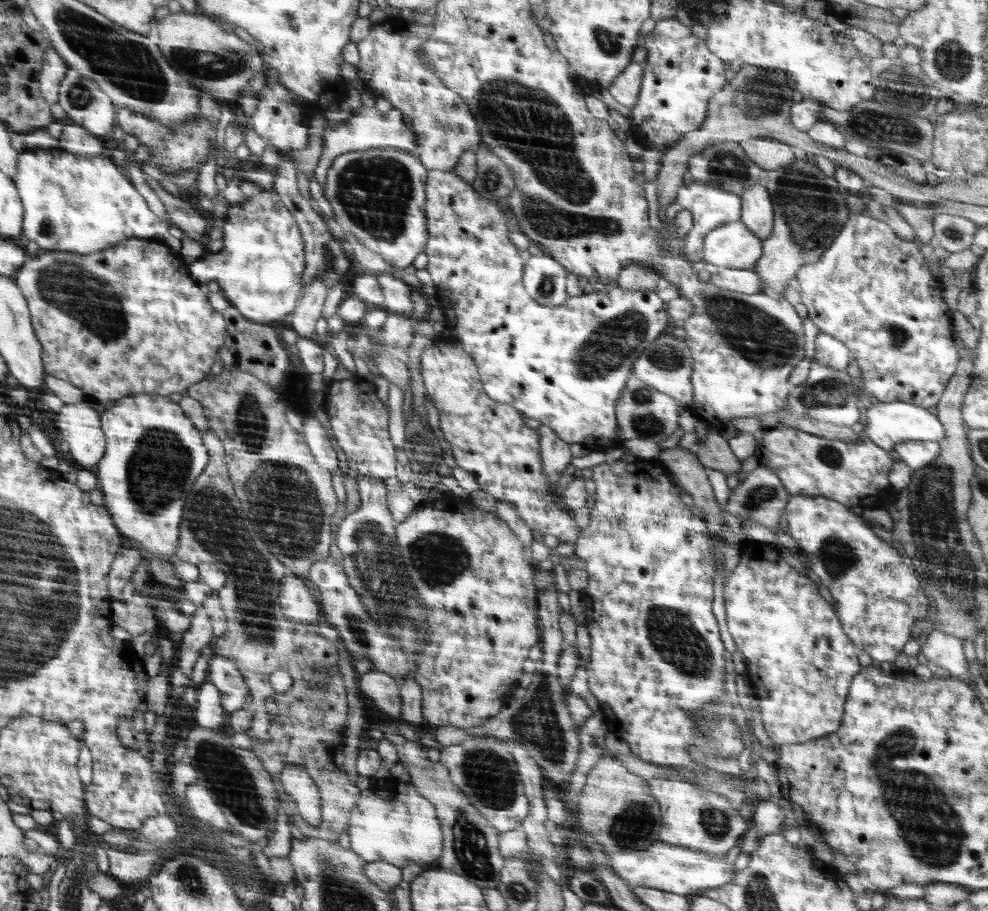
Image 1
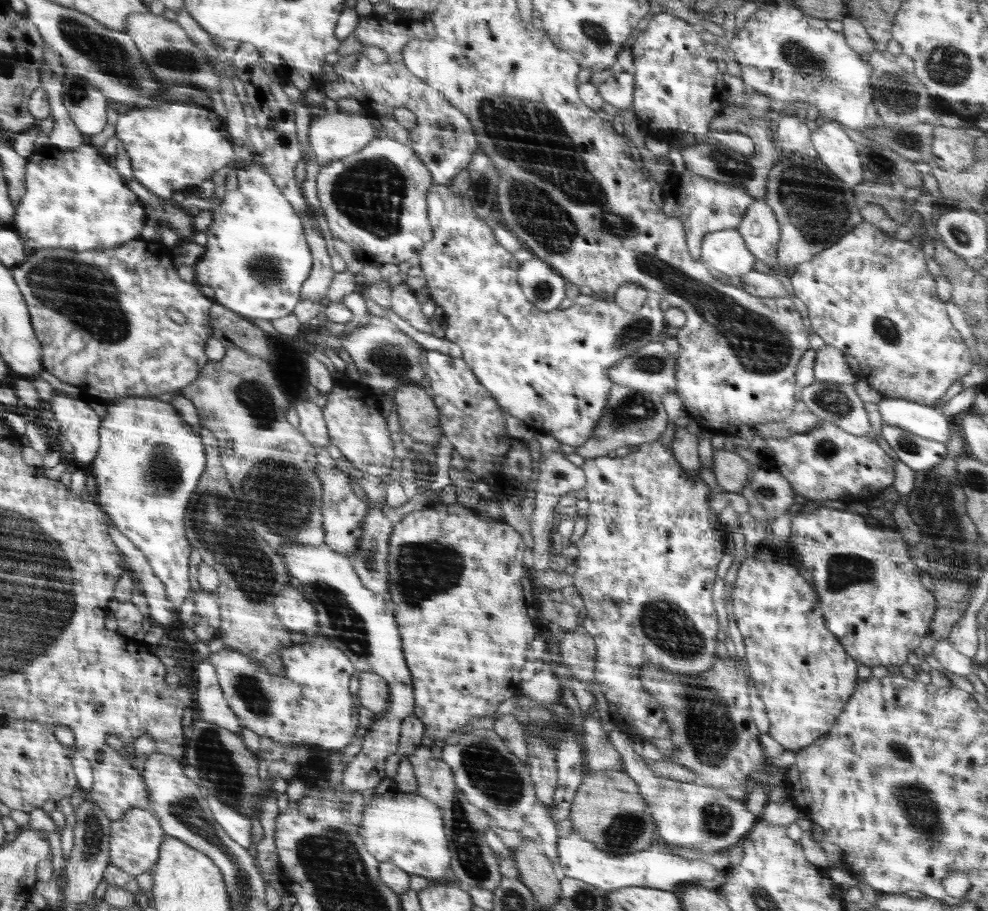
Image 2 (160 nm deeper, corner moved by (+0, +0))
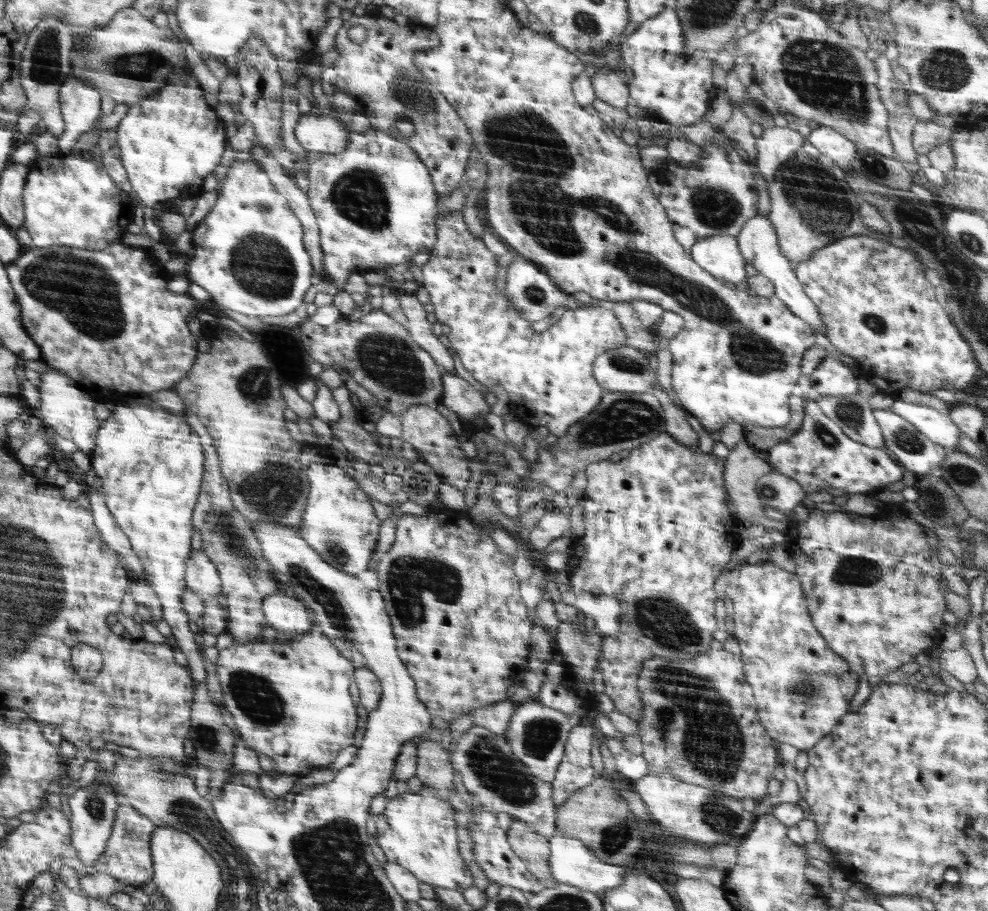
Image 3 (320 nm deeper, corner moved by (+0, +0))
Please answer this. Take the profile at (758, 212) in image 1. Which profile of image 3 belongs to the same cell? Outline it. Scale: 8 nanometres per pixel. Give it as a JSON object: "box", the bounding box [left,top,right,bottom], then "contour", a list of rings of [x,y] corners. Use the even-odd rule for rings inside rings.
{"box":[735,213,824,335],"contour":[[[757,213],[744,224],[742,230],[735,237],[744,263],[752,264],[760,275],[772,282],[775,287],[775,296],[786,305],[792,314],[796,314],[798,318],[801,318],[811,330],[814,329],[814,331],[824,335],[820,313],[804,293],[802,284],[797,280],[795,271],[790,266],[790,260],[780,252],[777,234],[770,219]]]}

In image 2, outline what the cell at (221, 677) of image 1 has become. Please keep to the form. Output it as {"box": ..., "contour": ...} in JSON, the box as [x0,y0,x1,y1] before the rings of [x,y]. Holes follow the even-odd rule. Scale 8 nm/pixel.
{"box":[206,634,362,752],"contour":[[[319,634],[314,638],[316,640],[308,644],[294,644],[290,646],[290,650],[286,650],[284,673],[263,670],[250,655],[229,648],[210,653],[206,658],[214,666],[223,697],[242,727],[256,732],[259,737],[274,738],[282,747],[308,744],[322,751],[341,752],[358,739],[358,730],[362,730],[362,710],[358,709],[358,698],[354,698],[354,694],[350,692],[350,679],[360,671],[342,654],[344,651],[332,646],[324,635]]]}

